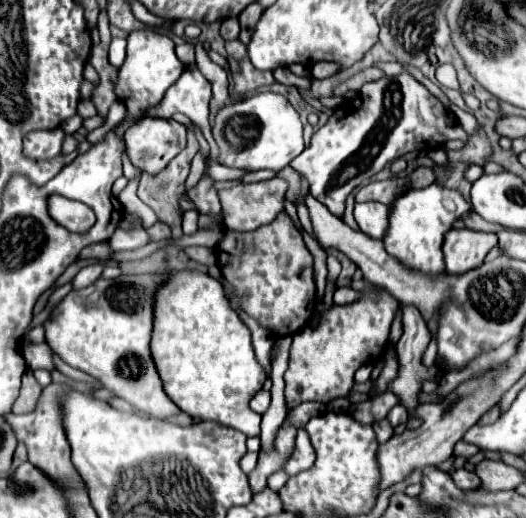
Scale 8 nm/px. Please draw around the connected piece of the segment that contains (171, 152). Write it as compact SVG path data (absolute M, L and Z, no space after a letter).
M143 118L127 128L125 132L125 144L127 144L127 156L135 168L147 174L159 174L171 158L175 158L187 144L187 128L175 120L165 118Z

